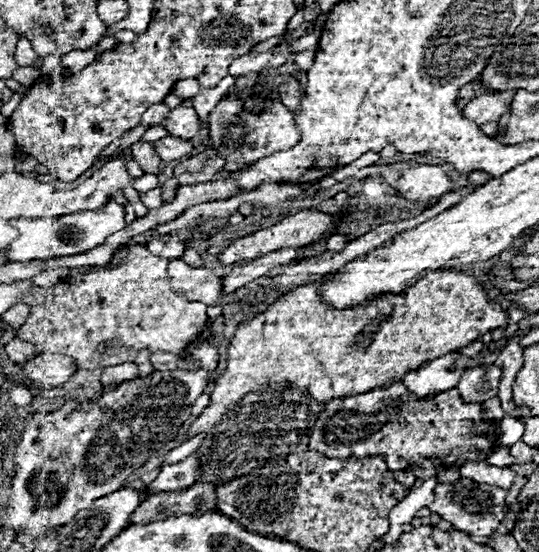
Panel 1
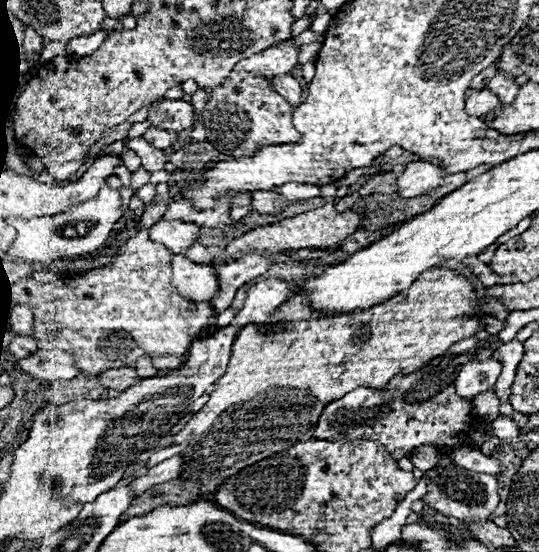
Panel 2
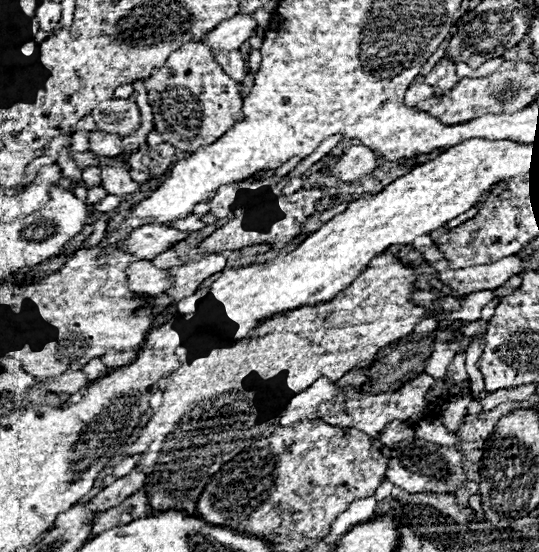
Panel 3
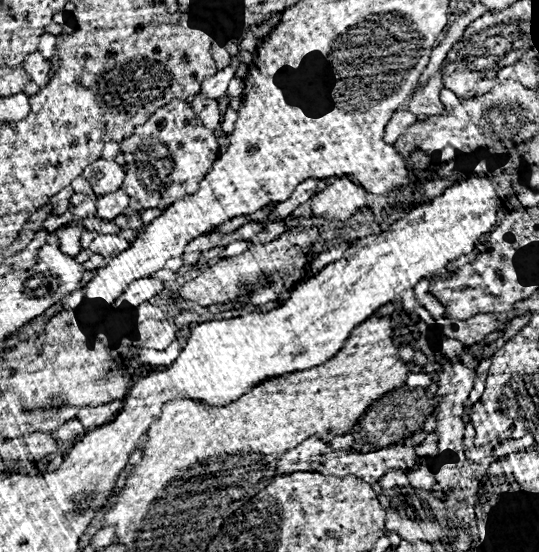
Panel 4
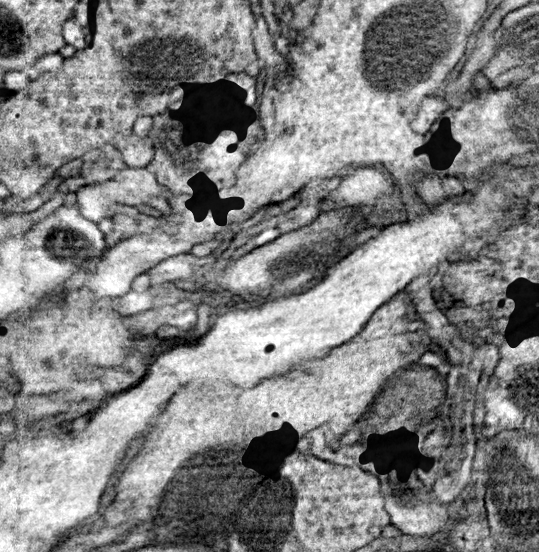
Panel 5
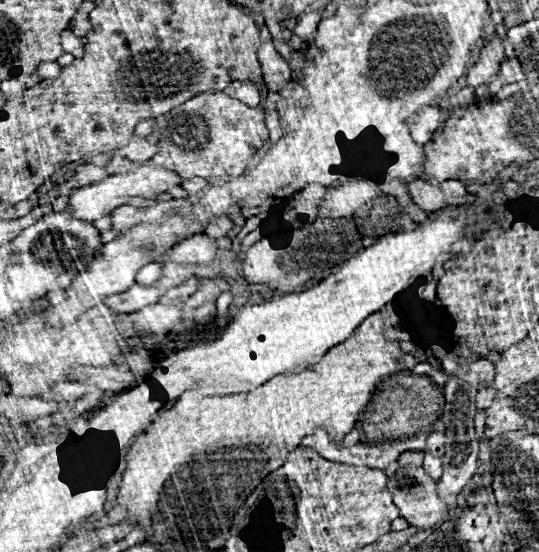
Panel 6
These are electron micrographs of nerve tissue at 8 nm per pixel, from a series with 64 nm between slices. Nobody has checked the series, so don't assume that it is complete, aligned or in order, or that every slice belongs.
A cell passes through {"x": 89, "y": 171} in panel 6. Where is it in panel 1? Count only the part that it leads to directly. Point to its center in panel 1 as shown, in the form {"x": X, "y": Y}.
{"x": 170, "y": 149}

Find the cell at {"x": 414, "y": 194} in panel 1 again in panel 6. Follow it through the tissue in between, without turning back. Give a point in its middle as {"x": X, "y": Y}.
{"x": 345, "y": 198}

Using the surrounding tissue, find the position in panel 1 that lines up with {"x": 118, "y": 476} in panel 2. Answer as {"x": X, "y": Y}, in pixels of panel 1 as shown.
{"x": 117, "y": 484}

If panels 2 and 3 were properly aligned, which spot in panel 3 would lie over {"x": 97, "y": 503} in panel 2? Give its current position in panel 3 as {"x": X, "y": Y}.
{"x": 72, "y": 510}

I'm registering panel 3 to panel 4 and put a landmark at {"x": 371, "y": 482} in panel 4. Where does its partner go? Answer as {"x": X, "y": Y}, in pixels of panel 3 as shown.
{"x": 372, "y": 433}

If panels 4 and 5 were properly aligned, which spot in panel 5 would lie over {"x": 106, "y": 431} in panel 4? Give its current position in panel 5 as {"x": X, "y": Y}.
{"x": 132, "y": 395}

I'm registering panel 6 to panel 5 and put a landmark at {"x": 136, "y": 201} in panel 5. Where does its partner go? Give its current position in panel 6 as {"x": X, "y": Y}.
{"x": 141, "y": 189}

